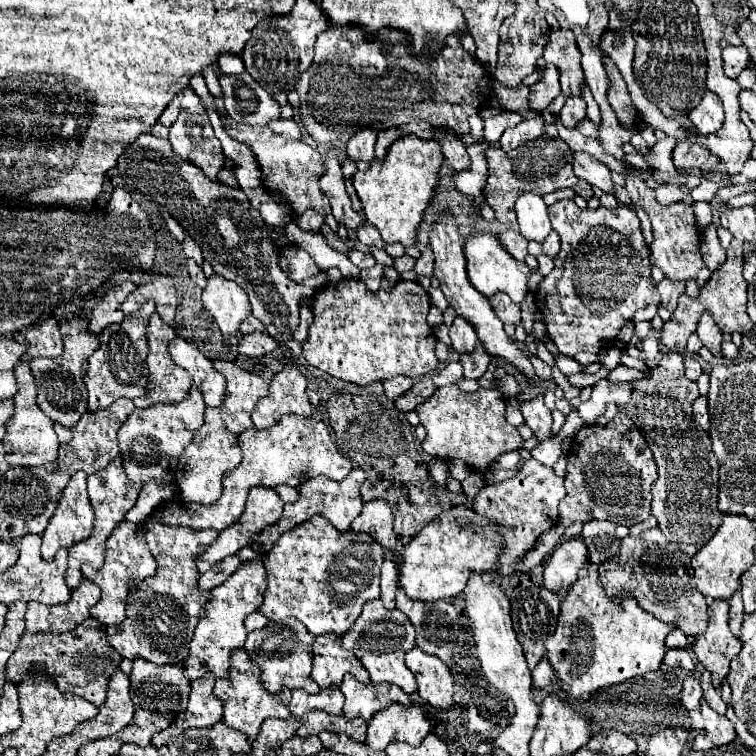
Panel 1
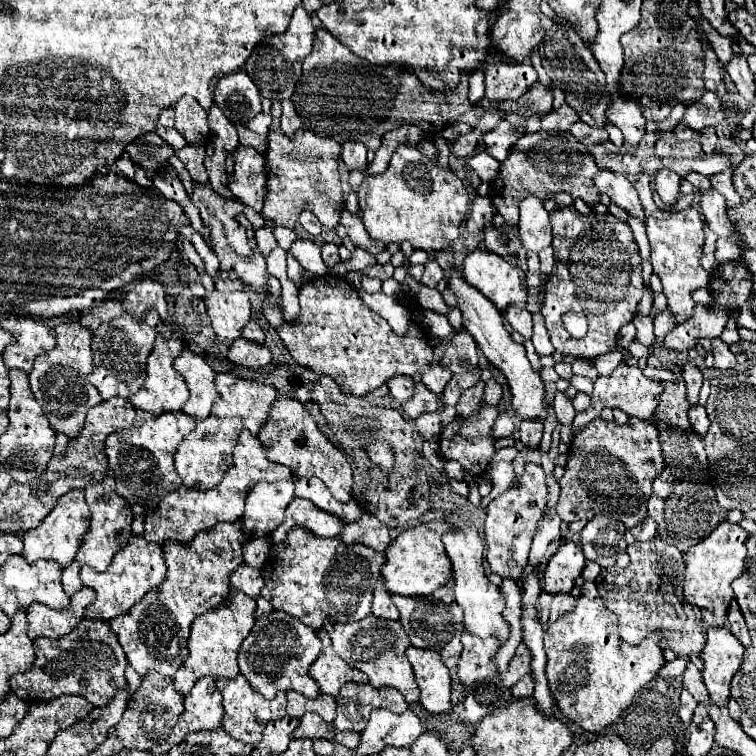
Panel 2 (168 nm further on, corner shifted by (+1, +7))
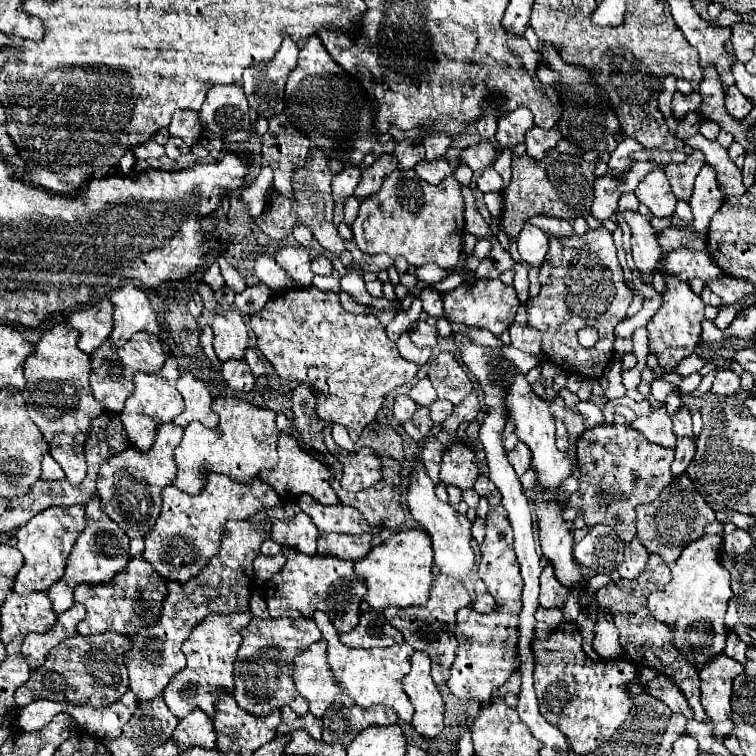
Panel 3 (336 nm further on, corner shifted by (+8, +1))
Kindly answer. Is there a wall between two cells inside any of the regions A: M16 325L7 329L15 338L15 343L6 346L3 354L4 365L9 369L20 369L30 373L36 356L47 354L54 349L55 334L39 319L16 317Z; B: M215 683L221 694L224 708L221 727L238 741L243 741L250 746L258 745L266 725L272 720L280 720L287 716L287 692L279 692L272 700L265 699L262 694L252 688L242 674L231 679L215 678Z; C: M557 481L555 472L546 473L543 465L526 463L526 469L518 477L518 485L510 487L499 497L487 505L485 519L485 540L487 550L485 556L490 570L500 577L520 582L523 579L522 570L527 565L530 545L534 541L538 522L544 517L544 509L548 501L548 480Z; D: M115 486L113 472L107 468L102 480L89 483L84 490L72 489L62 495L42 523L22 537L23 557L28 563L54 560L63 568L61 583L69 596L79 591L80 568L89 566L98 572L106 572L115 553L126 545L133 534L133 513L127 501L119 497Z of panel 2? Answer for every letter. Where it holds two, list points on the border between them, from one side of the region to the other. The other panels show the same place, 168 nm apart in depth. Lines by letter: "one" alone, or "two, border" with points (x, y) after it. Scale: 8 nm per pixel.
A: one
B: one
C: one
D: two, border (84, 490), (89, 528), (73, 560), (62, 567)

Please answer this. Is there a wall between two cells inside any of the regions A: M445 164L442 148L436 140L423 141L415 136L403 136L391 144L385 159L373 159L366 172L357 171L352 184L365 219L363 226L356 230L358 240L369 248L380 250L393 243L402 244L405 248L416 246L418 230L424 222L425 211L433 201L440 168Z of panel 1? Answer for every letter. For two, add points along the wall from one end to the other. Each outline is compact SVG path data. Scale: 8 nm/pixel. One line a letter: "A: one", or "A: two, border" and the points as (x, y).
A: two, border (365, 220), (378, 231), (385, 244)

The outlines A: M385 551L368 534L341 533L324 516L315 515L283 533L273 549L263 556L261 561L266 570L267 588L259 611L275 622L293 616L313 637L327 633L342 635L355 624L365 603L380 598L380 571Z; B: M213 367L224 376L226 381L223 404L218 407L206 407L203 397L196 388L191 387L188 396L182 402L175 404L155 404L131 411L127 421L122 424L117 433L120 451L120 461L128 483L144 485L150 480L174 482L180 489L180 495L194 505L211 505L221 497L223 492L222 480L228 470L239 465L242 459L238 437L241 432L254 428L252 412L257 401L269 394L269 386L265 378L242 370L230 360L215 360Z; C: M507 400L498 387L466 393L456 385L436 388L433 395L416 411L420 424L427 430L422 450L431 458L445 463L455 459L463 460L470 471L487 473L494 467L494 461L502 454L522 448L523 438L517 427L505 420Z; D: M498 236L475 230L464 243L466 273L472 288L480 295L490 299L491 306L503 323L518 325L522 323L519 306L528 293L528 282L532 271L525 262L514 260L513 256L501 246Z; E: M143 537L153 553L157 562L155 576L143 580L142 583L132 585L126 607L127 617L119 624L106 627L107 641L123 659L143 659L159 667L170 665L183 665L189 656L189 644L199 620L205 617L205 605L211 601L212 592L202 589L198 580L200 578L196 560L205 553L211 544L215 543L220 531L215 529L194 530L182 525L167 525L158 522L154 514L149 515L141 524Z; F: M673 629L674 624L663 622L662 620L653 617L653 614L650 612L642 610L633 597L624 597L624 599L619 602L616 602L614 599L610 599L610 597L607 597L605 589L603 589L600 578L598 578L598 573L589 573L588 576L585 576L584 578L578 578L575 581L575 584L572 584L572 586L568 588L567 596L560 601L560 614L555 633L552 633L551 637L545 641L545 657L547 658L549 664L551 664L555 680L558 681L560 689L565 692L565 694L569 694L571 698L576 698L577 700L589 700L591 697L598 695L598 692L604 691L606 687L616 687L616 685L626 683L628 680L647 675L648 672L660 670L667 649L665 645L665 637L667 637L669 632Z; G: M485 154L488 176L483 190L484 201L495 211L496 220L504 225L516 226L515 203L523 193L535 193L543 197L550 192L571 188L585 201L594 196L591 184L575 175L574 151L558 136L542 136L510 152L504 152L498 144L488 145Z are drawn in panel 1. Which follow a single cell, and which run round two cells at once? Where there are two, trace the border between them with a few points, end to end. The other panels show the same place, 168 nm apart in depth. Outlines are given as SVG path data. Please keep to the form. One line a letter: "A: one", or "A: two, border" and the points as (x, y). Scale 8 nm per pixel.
A: one
B: two, border (206, 407), (202, 424), (178, 458), (174, 481)
C: one
D: two, border (490, 299), (495, 294), (503, 291), (518, 303)
E: one
F: one
G: one

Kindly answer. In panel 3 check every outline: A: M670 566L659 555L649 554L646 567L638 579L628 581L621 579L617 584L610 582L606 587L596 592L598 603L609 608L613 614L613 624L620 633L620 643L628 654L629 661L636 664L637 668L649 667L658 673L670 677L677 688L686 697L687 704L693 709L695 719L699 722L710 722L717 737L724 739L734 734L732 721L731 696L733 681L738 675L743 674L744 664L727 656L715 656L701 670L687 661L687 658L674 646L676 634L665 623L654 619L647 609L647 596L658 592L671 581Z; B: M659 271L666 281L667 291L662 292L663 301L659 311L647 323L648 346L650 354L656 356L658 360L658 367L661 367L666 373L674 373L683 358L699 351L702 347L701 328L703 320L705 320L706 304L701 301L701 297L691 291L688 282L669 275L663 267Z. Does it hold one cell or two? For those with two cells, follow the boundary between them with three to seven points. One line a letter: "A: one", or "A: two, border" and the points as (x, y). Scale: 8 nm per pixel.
A: two, border (699, 670), (697, 674), (700, 690), (699, 699), (710, 721)
B: one

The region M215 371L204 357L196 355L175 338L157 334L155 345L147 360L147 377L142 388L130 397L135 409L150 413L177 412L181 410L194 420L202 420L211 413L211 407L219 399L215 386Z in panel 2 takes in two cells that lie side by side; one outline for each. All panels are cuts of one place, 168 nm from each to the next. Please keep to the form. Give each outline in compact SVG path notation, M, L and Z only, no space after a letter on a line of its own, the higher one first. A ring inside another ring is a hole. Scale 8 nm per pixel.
M157 334L155 345L147 360L147 377L142 388L130 397L130 403L135 409L150 413L177 412L188 401L189 390L181 373L174 369L174 359L183 351L182 342L175 338L165 338Z
M183 348L174 359L174 369L181 373L189 390L188 401L181 412L194 420L202 420L211 413L211 407L219 399L215 386L215 371L204 357L196 355L189 348Z

